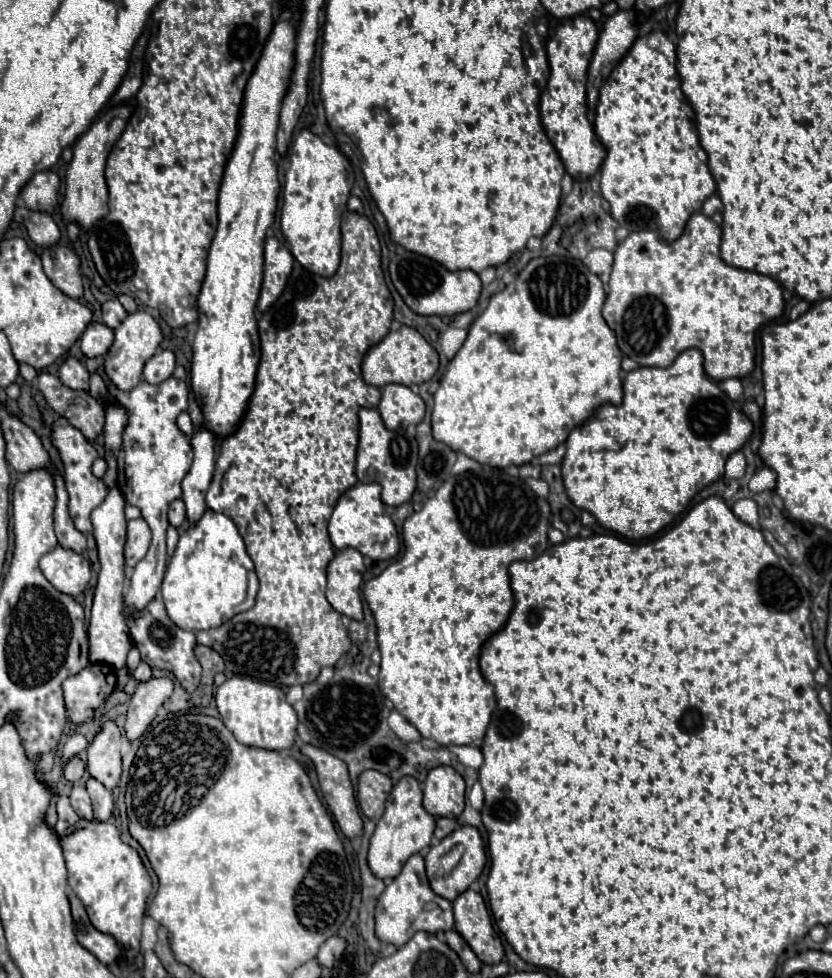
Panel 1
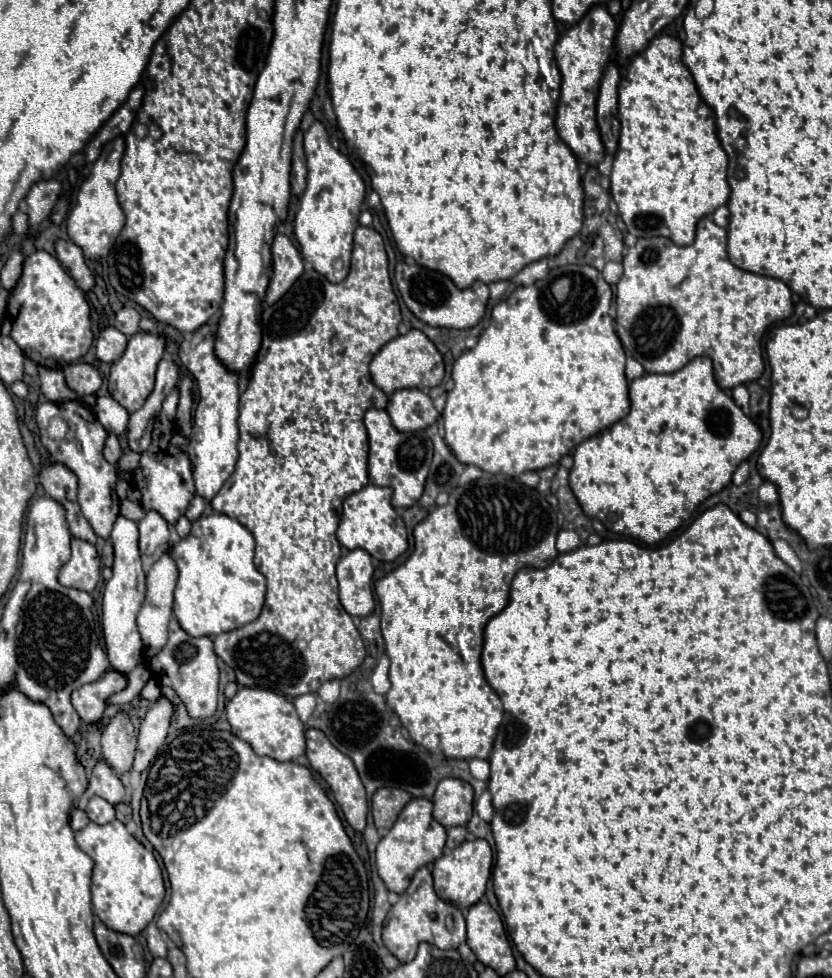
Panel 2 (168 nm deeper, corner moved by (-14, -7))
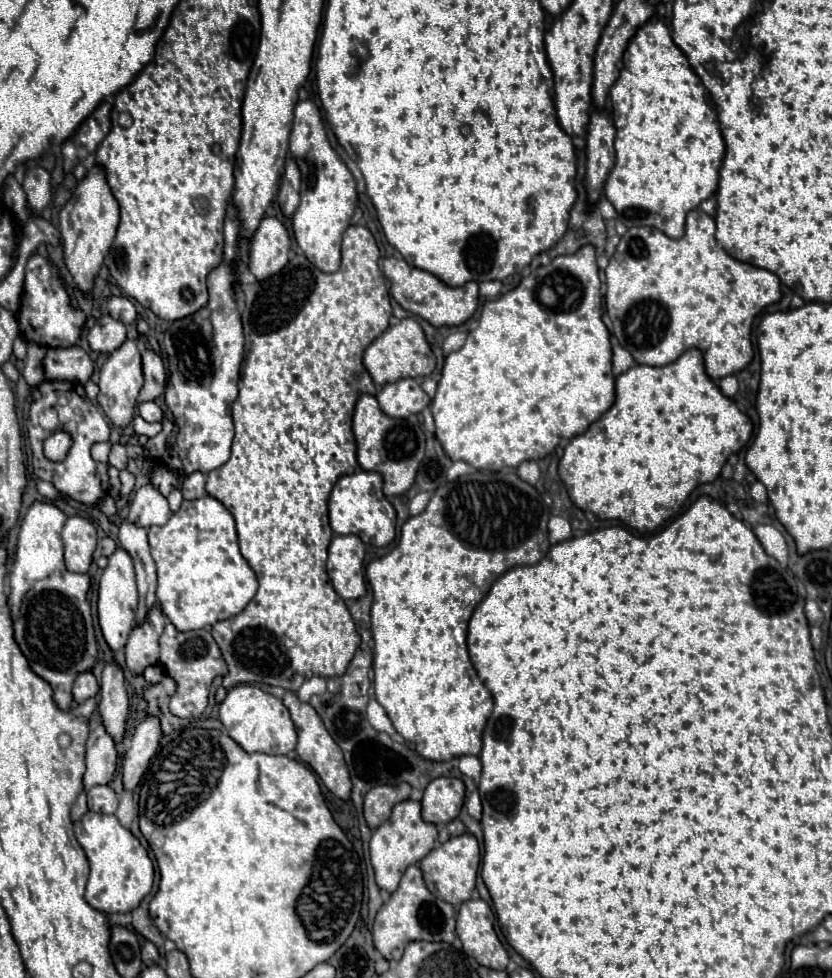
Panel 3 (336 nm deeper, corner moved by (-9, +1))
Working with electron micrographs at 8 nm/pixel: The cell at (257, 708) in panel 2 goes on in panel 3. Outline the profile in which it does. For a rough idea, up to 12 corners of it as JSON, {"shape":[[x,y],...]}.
{"shape":[[237,684],[219,706],[249,754],[287,754],[297,732],[283,702]]}

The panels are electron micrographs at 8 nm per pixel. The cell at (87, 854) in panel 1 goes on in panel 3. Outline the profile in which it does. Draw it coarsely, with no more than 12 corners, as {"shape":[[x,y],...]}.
{"shape":[[115,816],[73,826],[91,872],[85,900],[131,912],[153,888],[153,862]]}

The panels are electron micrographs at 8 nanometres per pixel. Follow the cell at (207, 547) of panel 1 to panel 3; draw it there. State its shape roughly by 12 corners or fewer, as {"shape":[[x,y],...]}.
{"shape":[[207,494],[149,528],[179,632],[237,616],[257,576]]}

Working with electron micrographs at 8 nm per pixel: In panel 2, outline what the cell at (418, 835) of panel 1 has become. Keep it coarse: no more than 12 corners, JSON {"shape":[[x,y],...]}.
{"shape":[[412,798],[376,848],[386,888],[444,852],[446,828],[428,798]]}

